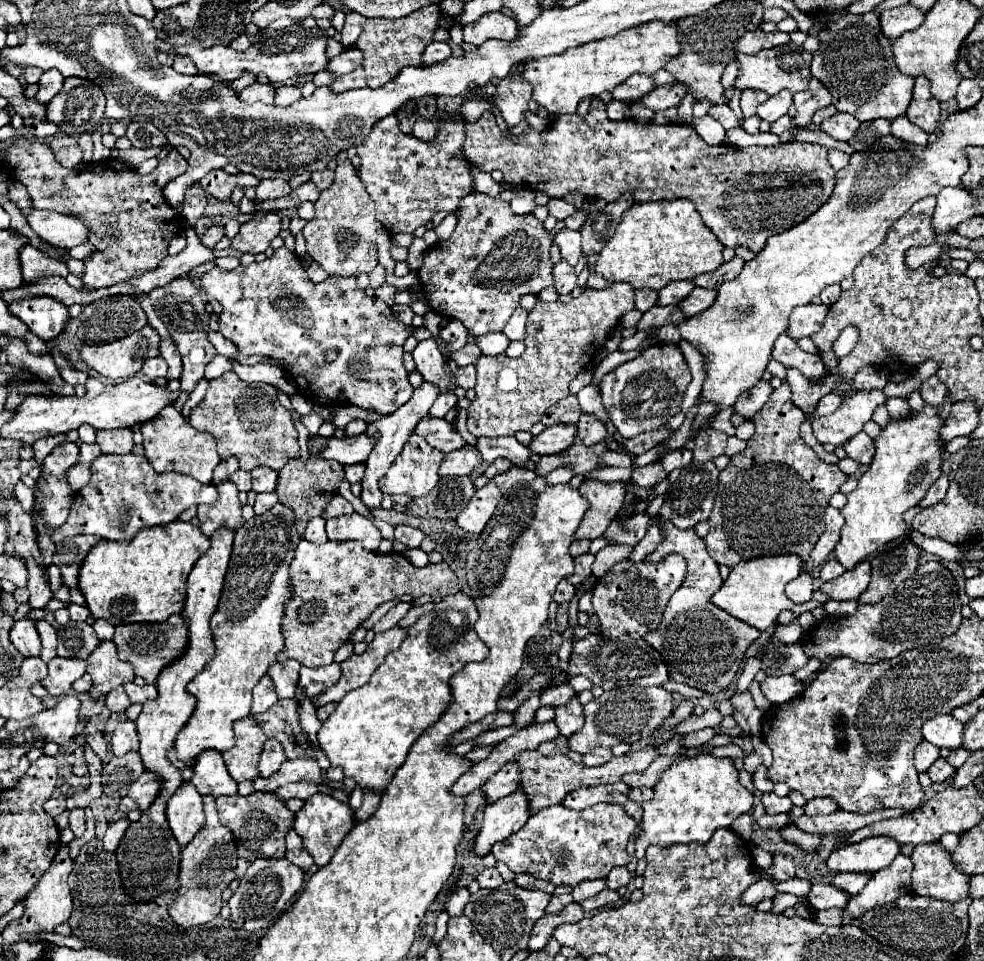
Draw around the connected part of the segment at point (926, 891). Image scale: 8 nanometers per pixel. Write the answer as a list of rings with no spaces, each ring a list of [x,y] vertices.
[[[940,844],[916,846],[912,852],[912,890],[918,896],[958,902],[968,894],[968,876],[952,866],[950,852]]]

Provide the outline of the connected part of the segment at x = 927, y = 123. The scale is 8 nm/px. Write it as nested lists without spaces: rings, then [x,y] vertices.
[[[920,74],[916,76],[916,86],[914,86],[914,98],[910,104],[910,110],[906,112],[908,120],[922,128],[924,132],[932,134],[938,126],[940,120],[940,102],[930,94],[930,80]]]

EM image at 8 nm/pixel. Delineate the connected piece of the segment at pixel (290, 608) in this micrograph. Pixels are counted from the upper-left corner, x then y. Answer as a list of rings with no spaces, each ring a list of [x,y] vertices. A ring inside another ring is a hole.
[[[300,540],[296,556],[290,564],[294,598],[288,600],[282,634],[286,640],[278,660],[298,660],[302,666],[318,668],[332,662],[334,652],[350,634],[372,614],[372,610],[386,602],[398,600],[408,594],[412,598],[428,596],[450,596],[460,592],[456,574],[446,562],[428,564],[416,568],[404,554],[378,554],[368,552],[356,540],[348,542],[326,542],[316,546],[308,540]]]

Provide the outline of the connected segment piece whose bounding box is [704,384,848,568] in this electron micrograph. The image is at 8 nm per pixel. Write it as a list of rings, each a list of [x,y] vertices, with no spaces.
[[[782,384],[772,392],[762,410],[752,418],[756,432],[748,440],[744,452],[730,458],[730,464],[720,472],[718,494],[714,502],[710,522],[710,532],[704,538],[708,554],[728,568],[736,566],[742,560],[760,558],[760,556],[778,556],[778,554],[796,554],[806,564],[812,548],[816,546],[820,532],[824,530],[824,510],[830,502],[830,496],[840,490],[848,476],[838,468],[822,462],[816,452],[804,444],[800,438],[800,424],[804,422],[804,412],[790,402],[790,386]]]

